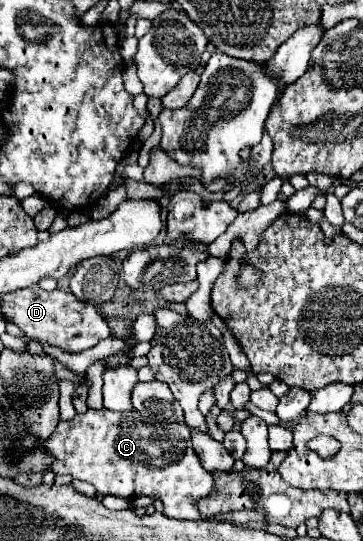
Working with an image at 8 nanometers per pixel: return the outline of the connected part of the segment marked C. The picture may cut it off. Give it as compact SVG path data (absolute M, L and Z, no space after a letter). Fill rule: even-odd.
M88 408L72 420L60 420L44 446L56 458L52 464L56 474L70 474L72 478L90 482L100 494L128 500L140 496L160 498L164 502L164 514L170 518L200 520L194 502L210 494L214 486L212 474L208 474L198 456L194 456L190 428L186 424L148 422L136 410L110 412L106 408Z

